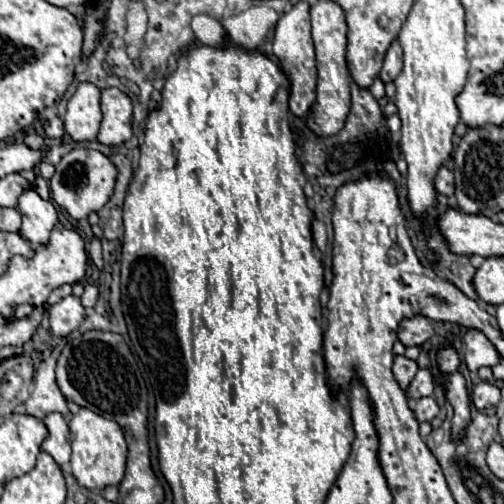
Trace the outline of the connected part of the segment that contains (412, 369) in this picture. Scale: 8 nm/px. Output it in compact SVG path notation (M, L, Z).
M396 355L392 371L394 371L394 377L400 383L400 387L406 389L408 383L414 379L416 371L418 371L418 365L416 365L416 361L412 361L412 359L404 357L404 355Z

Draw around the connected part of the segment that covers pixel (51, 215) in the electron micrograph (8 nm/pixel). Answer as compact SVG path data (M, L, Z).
M28 187L22 191L16 209L22 215L22 227L20 235L28 239L34 247L48 243L50 231L54 229L58 221L58 213L52 205L52 201L42 199L34 187Z

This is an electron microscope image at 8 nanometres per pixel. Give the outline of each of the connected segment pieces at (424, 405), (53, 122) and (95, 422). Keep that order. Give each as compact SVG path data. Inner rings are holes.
M422 397L418 403L416 403L416 409L414 409L414 415L416 419L422 423L422 421L432 421L436 415L438 415L438 405L432 397Z
M52 117L48 121L44 121L44 133L50 139L58 139L64 135L64 123L58 117Z
M80 407L78 413L72 415L70 423L70 443L72 443L72 473L82 487L92 491L102 491L106 485L118 485L126 471L126 441L122 429L116 421L104 419L102 415Z

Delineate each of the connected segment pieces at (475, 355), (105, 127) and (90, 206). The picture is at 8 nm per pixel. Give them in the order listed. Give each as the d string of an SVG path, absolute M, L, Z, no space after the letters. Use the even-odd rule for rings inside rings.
M468 329L464 333L464 361L470 371L478 371L478 367L492 367L500 363L500 355L488 337L478 329Z
M116 87L102 91L102 115L104 119L102 119L100 133L98 133L98 141L102 145L122 145L124 141L132 137L132 101L124 91Z
M78 147L60 159L60 163L56 165L56 173L50 179L48 187L50 187L52 199L62 209L66 209L72 219L84 219L92 211L98 213L108 203L114 191L114 183L116 183L116 165L100 151Z

